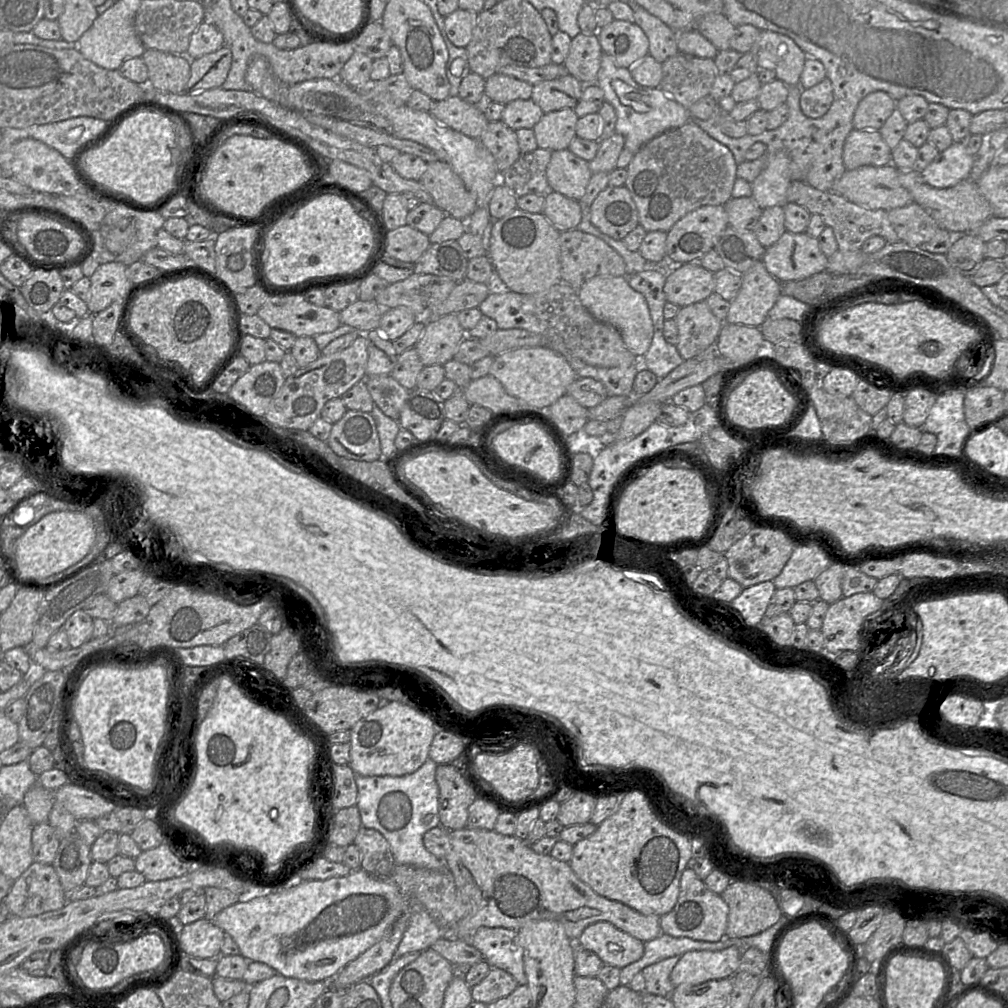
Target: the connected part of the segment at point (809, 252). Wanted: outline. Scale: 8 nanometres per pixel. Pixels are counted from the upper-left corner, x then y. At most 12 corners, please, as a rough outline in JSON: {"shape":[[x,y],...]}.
{"shape":[[785,231],[762,261],[779,282],[826,271],[816,238]]}

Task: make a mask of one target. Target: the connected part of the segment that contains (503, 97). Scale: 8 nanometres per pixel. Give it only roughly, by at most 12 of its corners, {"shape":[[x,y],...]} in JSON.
{"shape":[[503,74],[485,80],[485,92],[503,105],[530,99],[533,85]]}

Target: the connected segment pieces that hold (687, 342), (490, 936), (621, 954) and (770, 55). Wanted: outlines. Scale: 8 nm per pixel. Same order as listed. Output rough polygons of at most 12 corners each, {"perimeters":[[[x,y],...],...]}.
{"perimeters":[[[706,301],[680,307],[684,360],[714,344],[724,323]],[[480,927],[471,945],[491,968],[527,985],[516,930]],[[607,921],[575,942],[619,969],[638,961],[644,942]],[[762,30],[750,52],[788,87],[806,54],[788,36]]]}

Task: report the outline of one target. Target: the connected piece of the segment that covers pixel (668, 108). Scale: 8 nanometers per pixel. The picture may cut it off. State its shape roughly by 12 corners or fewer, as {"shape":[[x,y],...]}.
{"shape":[[602,54],[596,84],[636,153],[690,121],[660,87]]}

